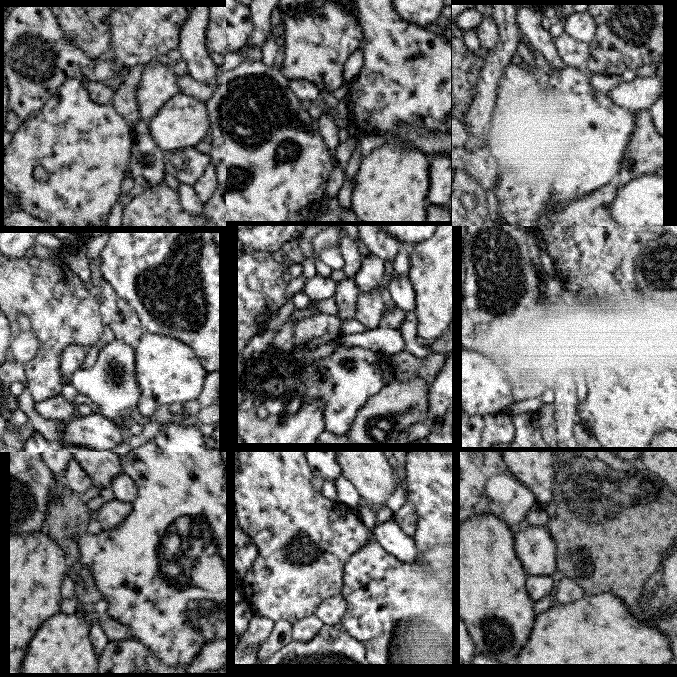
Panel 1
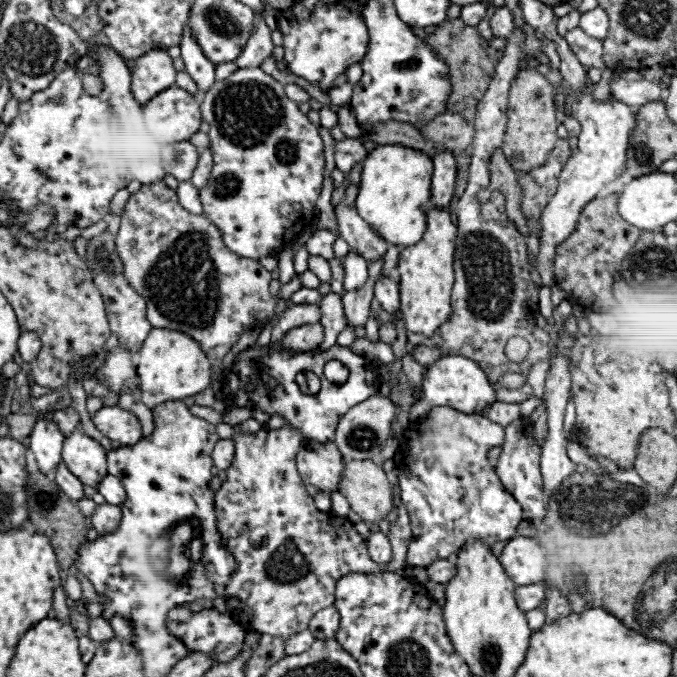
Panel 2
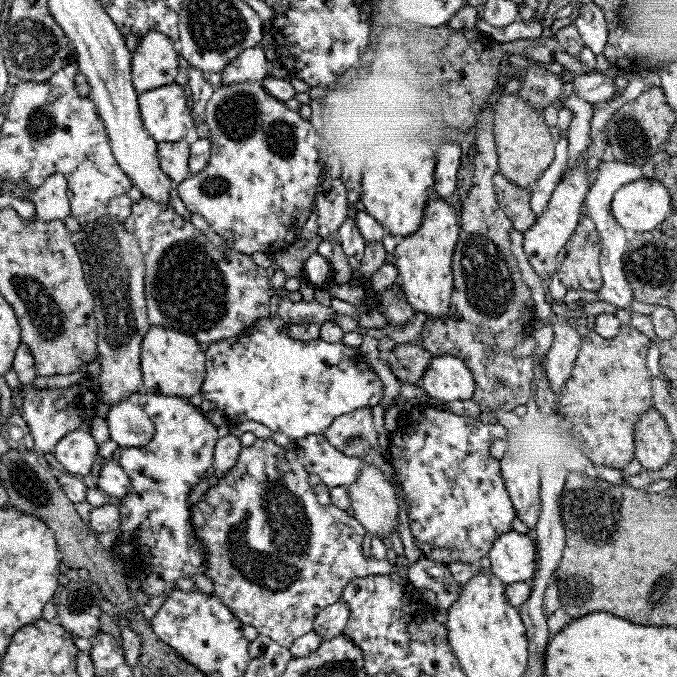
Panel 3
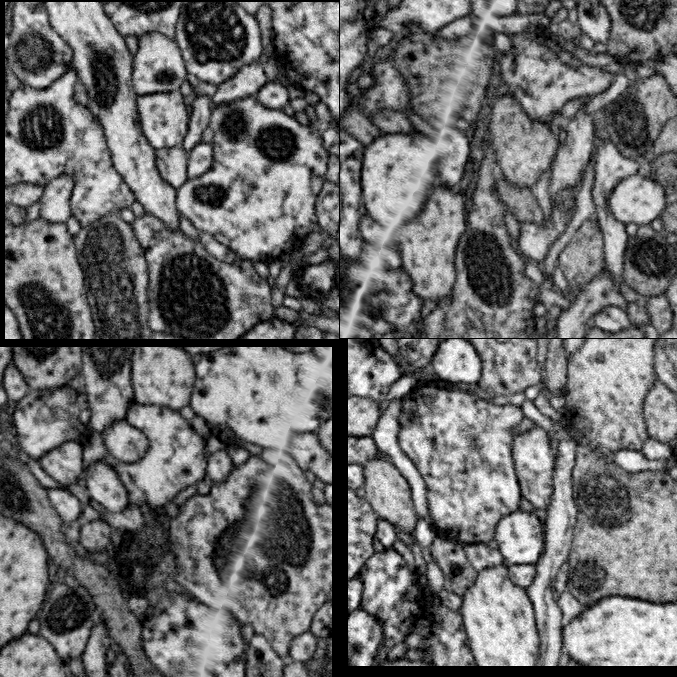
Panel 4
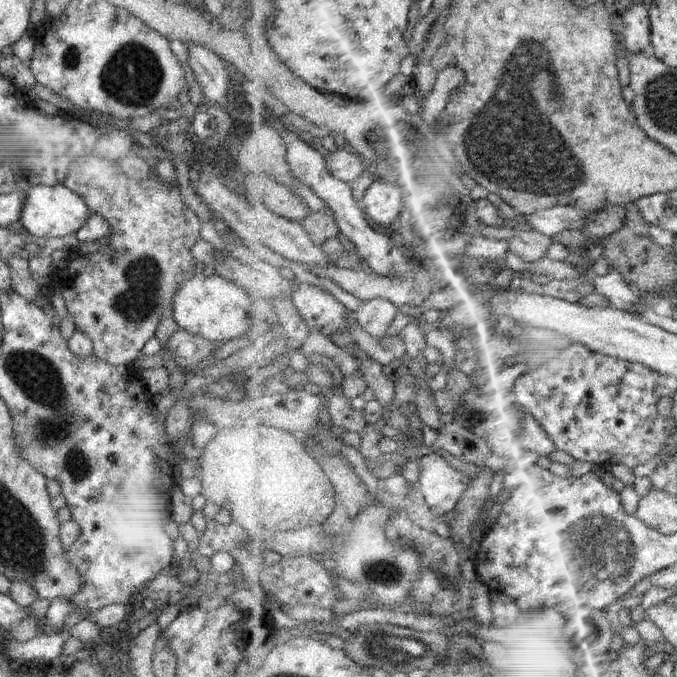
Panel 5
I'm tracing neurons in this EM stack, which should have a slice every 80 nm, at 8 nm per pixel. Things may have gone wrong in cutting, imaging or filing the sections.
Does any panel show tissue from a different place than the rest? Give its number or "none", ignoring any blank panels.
5

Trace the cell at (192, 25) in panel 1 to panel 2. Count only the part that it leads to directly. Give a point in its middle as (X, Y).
(195, 65)

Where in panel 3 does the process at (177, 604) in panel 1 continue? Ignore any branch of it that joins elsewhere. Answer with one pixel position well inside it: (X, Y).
(155, 542)

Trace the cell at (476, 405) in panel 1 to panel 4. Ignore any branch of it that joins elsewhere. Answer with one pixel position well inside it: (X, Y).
(454, 360)

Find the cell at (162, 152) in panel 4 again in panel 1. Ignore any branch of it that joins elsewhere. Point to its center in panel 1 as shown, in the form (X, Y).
(186, 165)

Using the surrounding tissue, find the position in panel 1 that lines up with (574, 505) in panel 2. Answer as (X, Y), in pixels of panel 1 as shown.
(582, 491)

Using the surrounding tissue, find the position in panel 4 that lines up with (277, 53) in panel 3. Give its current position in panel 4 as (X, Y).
(279, 61)

